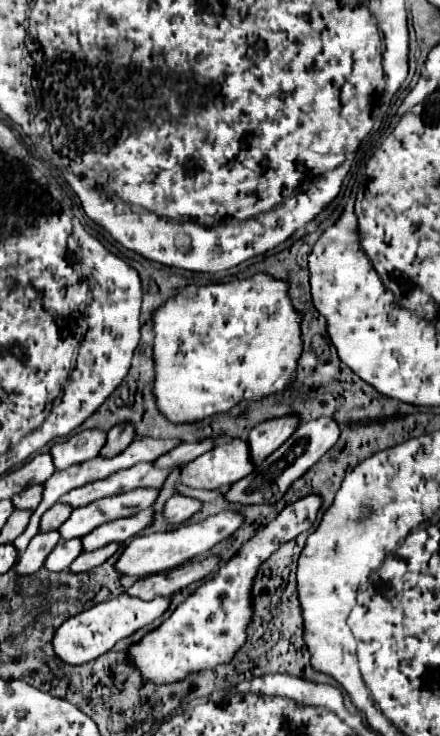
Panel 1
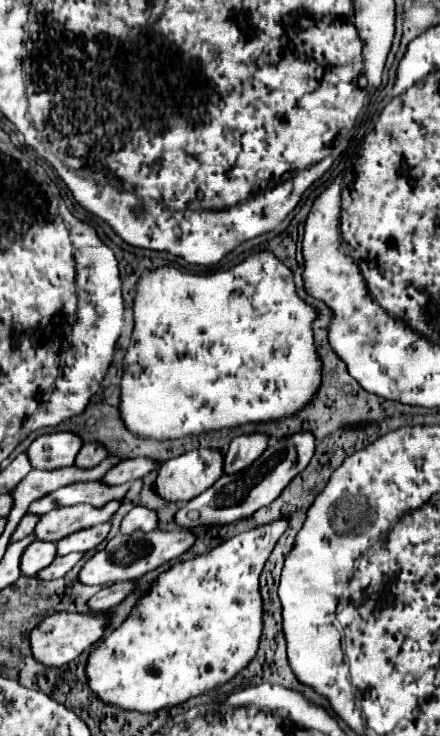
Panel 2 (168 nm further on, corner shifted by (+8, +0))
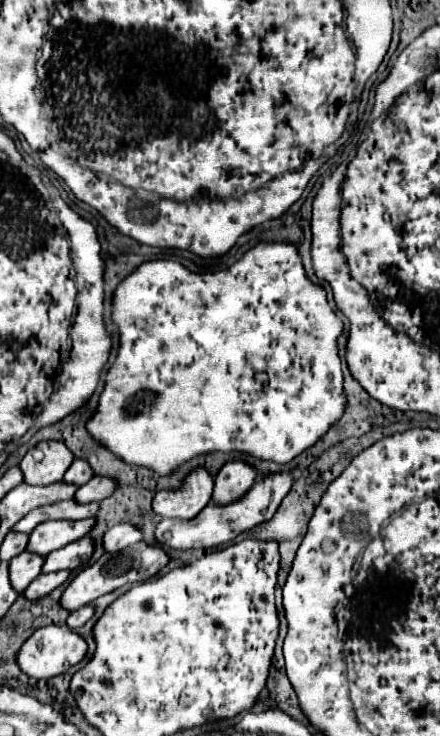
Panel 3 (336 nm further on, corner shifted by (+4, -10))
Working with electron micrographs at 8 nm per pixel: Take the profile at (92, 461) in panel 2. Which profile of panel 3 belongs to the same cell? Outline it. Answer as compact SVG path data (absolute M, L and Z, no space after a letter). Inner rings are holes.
M74 459L72 465L68 467L68 473L64 473L64 479L62 479L62 481L80 487L80 485L88 483L88 481L92 479L92 475L94 475L94 473L92 473L92 469L90 469L90 465L88 465L86 461Z

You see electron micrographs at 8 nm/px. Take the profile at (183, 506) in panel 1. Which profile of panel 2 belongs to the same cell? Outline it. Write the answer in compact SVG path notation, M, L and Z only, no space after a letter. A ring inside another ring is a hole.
M138 505L134 507L122 521L122 533L134 533L134 531L154 531L158 527L158 513L150 507Z

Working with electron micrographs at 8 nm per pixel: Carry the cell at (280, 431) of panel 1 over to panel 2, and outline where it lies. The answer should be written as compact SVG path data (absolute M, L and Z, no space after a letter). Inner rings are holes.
M250 433L250 435L240 435L232 439L230 449L226 451L224 473L232 475L248 467L252 461L260 457L260 453L264 453L266 447L268 447L268 435L264 433Z

